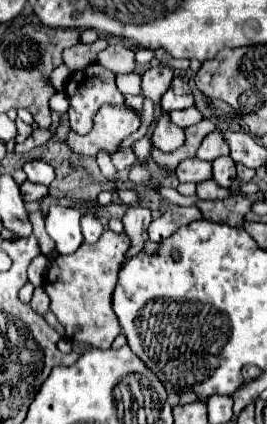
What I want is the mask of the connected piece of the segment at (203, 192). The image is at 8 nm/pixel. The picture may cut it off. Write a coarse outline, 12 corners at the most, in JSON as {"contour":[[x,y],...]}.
{"contour":[[212,179],[198,183],[200,199],[224,199],[230,191]]}

